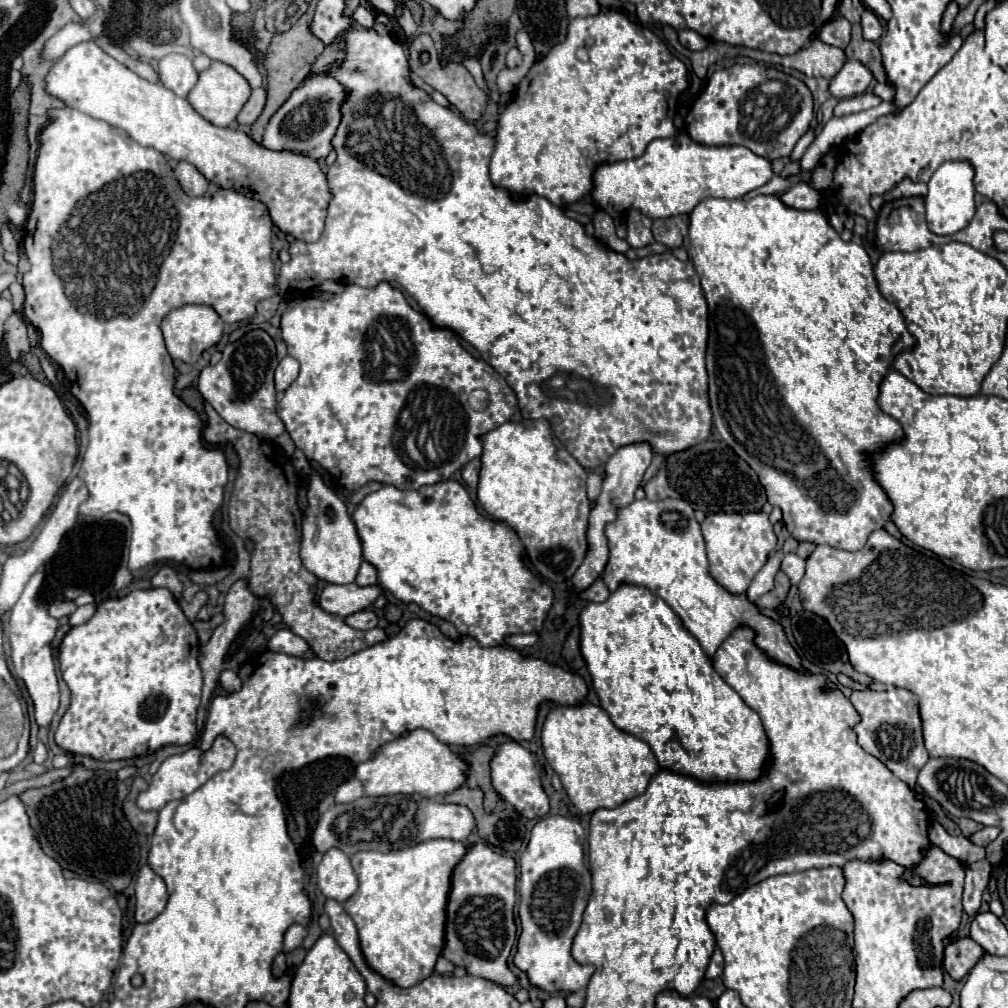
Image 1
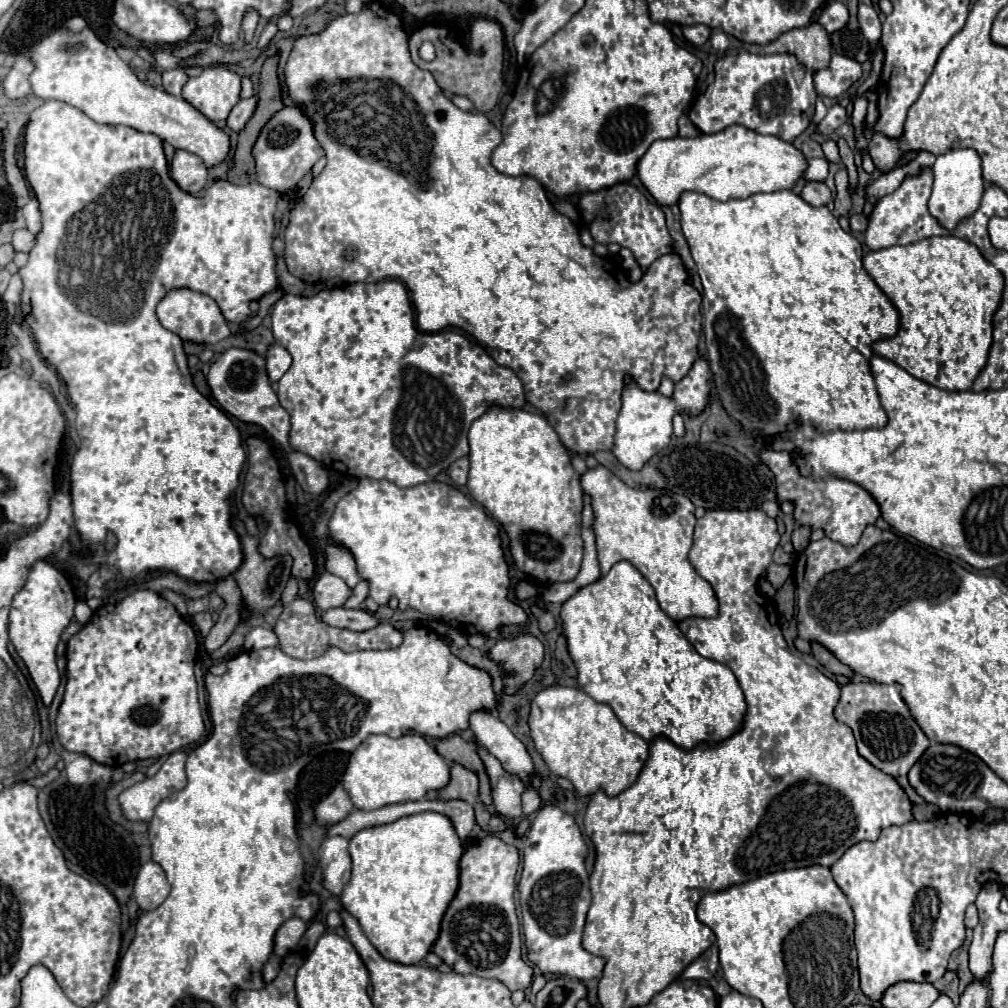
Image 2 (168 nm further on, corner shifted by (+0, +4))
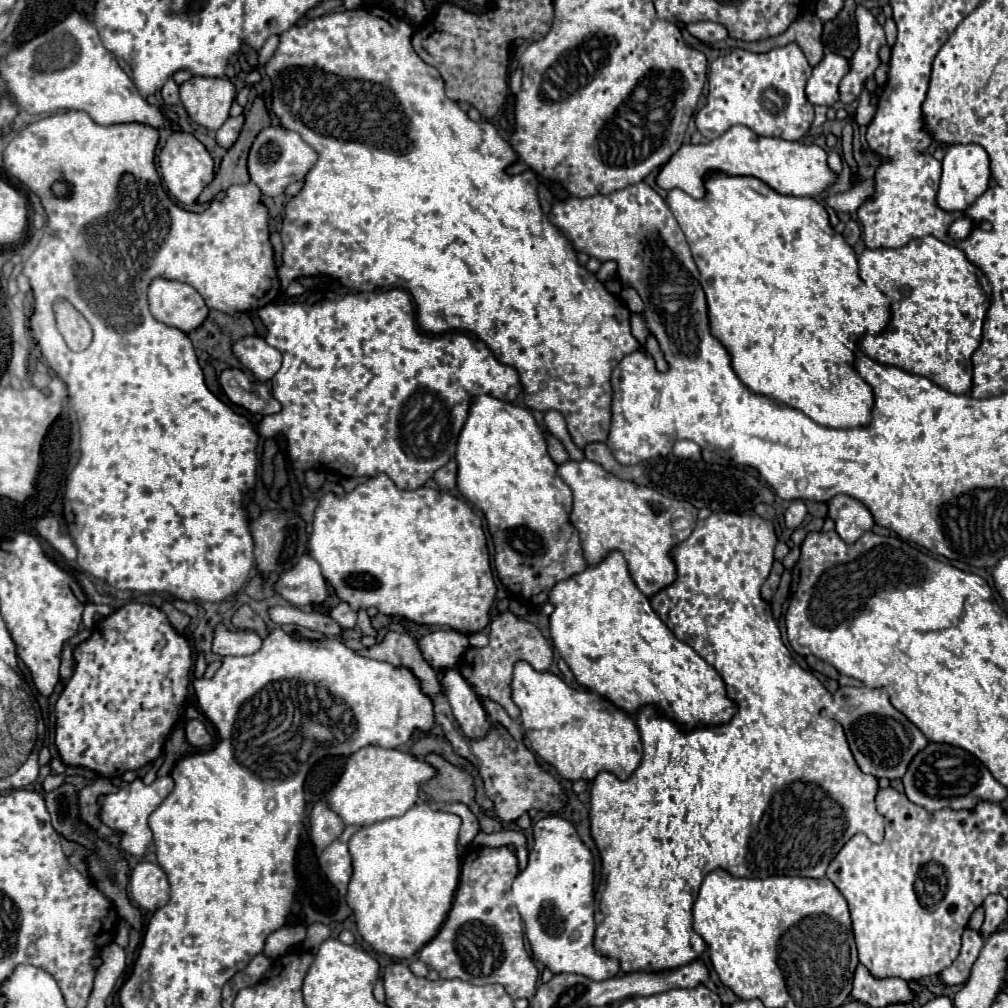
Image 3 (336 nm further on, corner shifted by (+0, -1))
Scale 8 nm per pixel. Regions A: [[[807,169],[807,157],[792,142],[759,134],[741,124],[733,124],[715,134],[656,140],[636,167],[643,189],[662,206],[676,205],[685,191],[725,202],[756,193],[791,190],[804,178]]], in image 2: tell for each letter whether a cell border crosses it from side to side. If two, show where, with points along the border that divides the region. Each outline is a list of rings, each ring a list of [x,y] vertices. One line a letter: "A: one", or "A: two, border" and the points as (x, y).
A: one

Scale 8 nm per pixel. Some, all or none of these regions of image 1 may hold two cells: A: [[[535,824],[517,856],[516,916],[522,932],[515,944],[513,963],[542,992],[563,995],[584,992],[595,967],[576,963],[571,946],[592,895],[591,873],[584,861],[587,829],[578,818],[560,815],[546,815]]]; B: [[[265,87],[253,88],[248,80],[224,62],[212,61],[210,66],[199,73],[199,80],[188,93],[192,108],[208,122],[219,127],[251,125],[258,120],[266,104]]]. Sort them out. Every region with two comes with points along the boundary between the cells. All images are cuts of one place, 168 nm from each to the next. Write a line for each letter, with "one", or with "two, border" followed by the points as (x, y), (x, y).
A: one
B: two, border (253, 89), (235, 118), (236, 124)

